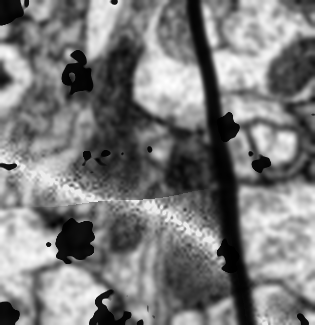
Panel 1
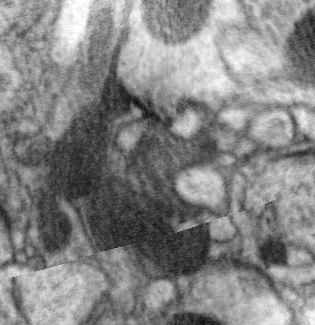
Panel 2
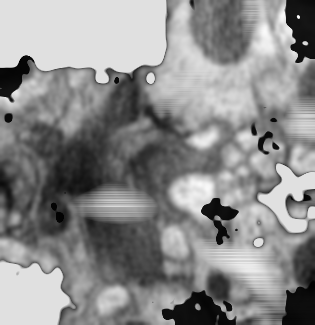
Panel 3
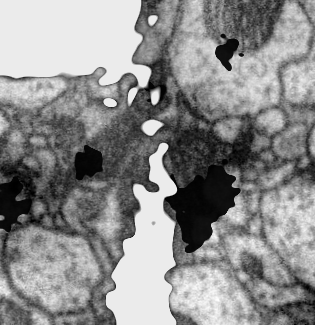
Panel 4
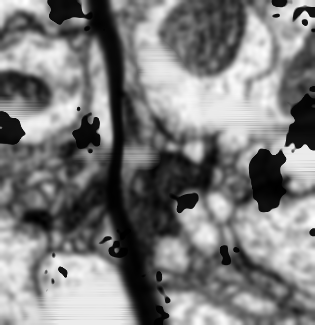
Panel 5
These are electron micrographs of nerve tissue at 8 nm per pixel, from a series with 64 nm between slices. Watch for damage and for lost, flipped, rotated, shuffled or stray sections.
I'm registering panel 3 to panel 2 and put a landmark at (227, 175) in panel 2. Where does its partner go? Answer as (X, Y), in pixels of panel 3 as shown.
(221, 190)

